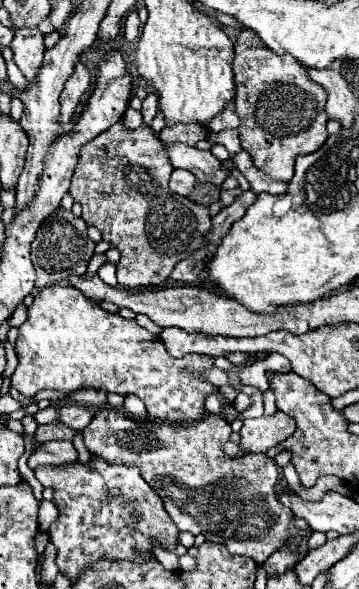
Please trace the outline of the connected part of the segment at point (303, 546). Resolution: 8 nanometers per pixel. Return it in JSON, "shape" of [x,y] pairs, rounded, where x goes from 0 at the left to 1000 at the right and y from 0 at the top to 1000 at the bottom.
{"shape":[[[326,694],[276,698],[265,711],[231,732],[237,756],[253,769],[281,772],[304,786],[387,793],[398,813],[454,847],[460,868],[487,885],[499,902],[571,908],[593,922],[627,922],[627,929],[643,939],[699,946],[710,956],[738,956],[749,942],[788,932],[816,912],[838,912],[838,922],[827,925],[827,939],[833,939],[833,949],[844,949],[861,939],[855,919],[872,902],[855,895],[850,881],[816,881],[816,871],[777,854],[772,834],[766,834],[766,823],[777,813],[772,786],[749,779],[744,772],[721,772],[721,776],[694,772],[682,779],[677,776],[649,779],[627,772],[616,762],[616,752],[627,752],[638,739],[643,739],[643,725],[610,705],[577,705],[543,718],[465,722],[465,718],[365,711],[343,698],[326,698]]]}

